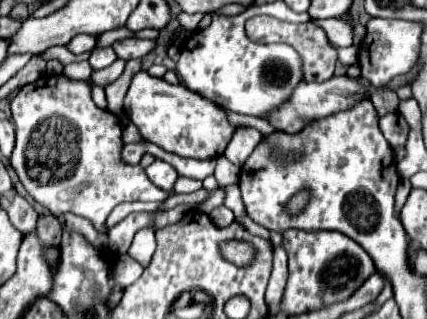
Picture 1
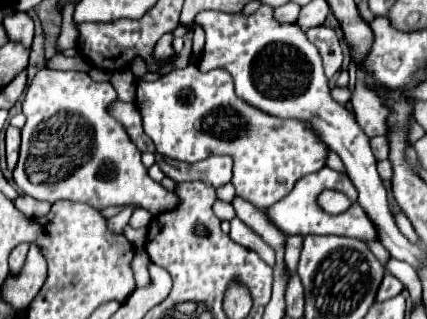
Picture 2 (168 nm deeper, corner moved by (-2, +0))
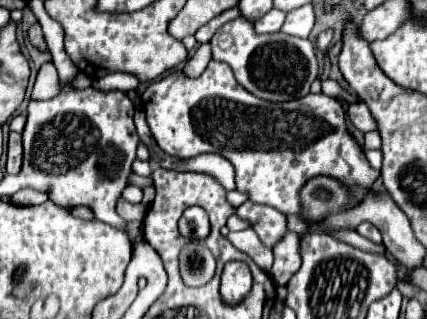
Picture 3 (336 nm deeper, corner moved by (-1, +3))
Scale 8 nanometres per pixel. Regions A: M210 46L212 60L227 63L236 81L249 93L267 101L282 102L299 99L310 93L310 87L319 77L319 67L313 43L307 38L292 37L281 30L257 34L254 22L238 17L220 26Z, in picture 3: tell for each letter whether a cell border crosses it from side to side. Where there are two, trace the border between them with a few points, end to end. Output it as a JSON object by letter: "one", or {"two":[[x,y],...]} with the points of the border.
{"A":"one"}

